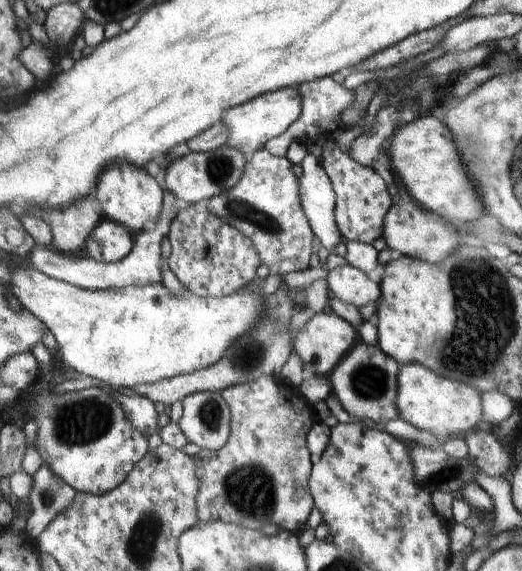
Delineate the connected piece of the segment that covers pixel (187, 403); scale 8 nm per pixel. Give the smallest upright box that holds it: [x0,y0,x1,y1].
[178,392,230,449]

